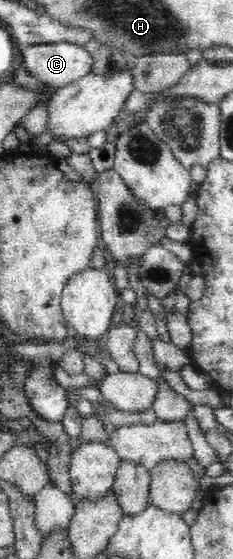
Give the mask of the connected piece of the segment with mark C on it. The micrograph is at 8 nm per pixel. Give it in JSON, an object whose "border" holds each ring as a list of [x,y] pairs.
{"border":[[[69,42],[30,44],[22,47],[27,72],[55,89],[68,86],[92,73],[94,59],[85,47]]]}

